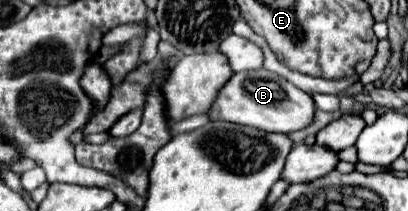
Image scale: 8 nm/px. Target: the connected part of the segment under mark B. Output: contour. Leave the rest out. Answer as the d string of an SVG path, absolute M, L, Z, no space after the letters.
M259 68L251 72L233 74L231 80L221 88L217 100L213 102L209 110L209 116L211 120L227 120L227 122L243 124L243 126L253 126L265 132L291 134L295 130L309 126L315 118L315 110L317 108L311 94L293 86L283 76L277 76L275 72L269 72L265 68Z

